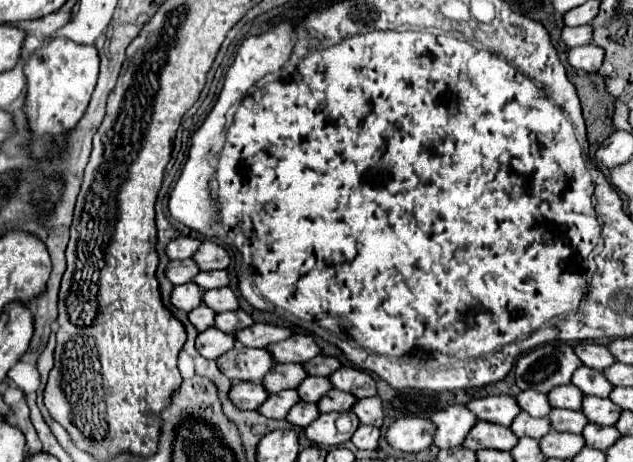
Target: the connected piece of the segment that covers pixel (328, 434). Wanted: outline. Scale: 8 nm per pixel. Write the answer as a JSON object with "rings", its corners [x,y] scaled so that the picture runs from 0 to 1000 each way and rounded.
{"rings":[[[555,887],[548,892],[548,900],[551,900],[551,905],[555,905],[555,913],[558,913],[555,935],[548,935],[548,939],[532,935],[532,926],[529,926],[529,909],[532,909],[532,900],[536,900],[532,892],[507,896],[498,913],[491,913],[491,918],[482,926],[485,948],[488,948],[491,957],[504,961],[504,965],[536,965],[536,961],[542,961],[542,957],[555,952],[555,944],[558,944],[561,926],[567,922],[567,909],[564,909],[561,892],[555,892]]]}

